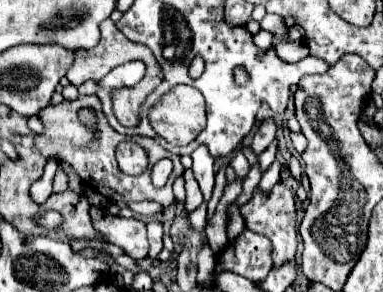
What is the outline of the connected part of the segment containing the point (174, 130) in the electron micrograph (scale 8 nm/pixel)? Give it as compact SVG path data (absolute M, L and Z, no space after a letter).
M175 86L149 114L157 136L175 146L197 138L205 126L205 100L193 86Z

